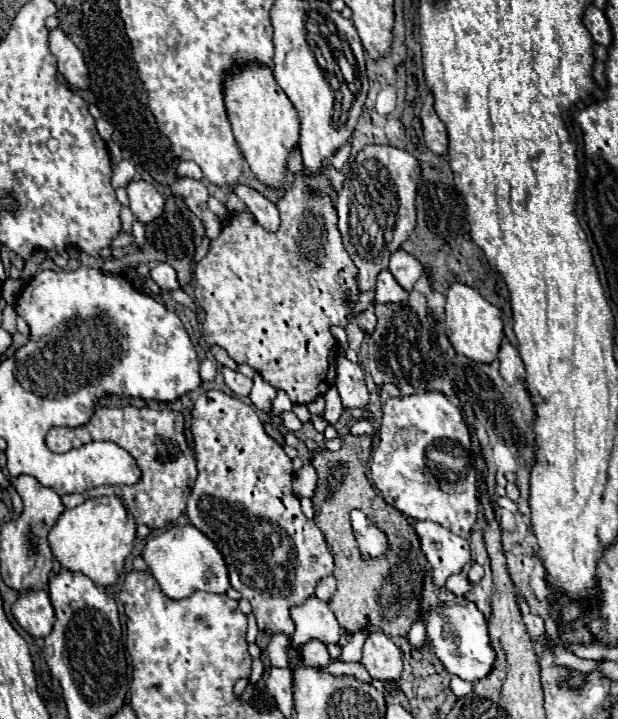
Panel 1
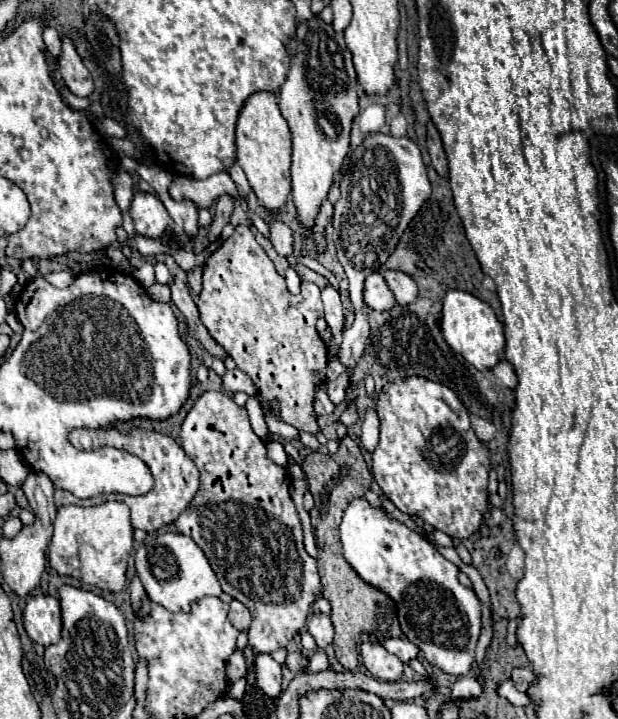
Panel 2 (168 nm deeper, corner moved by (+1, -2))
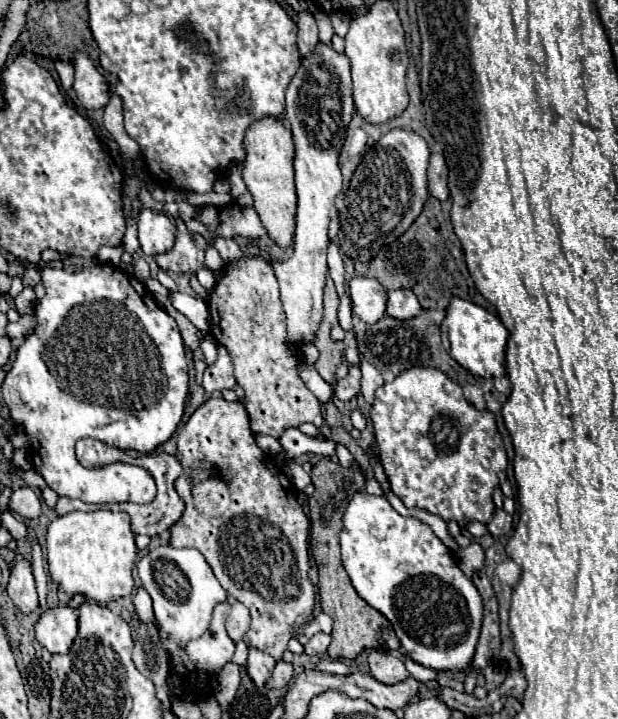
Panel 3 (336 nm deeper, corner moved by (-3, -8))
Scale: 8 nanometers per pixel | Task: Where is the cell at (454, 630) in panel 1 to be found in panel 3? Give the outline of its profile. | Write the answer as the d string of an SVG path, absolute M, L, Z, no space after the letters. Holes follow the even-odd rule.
M359 491L343 515L341 559L359 597L389 619L407 657L435 671L459 671L471 663L481 631L481 595L473 581L459 569L453 551L439 541L429 525L415 517L399 515L385 497Z

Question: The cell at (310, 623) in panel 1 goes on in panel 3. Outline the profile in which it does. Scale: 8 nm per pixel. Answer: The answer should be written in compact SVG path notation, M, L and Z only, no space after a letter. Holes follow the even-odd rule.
M317 633L317 635L311 637L309 643L305 645L305 655L309 655L309 657L319 657L319 655L323 655L323 653L327 651L329 643L331 643L331 635Z

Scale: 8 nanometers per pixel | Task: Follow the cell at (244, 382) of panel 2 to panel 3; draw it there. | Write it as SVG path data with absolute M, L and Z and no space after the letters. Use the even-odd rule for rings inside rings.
M219 345L217 349L217 359L213 365L207 365L205 373L203 373L203 389L207 393L213 391L221 391L221 389L233 389L237 385L235 377L233 377L233 361L231 355L227 353L227 349L223 345Z

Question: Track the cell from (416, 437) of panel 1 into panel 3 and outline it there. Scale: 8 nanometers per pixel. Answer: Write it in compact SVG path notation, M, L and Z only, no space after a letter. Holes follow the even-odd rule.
M415 367L415 369L407 369L407 373L399 373L395 377L393 383L385 383L381 385L377 391L375 391L375 401L373 401L373 407L371 407L371 413L369 413L371 421L373 421L373 431L375 431L375 443L379 445L381 449L381 463L383 463L383 469L389 477L389 483L391 483L391 489L393 493L407 505L407 507L421 507L421 509L427 509L429 513L435 513L435 515L441 515L445 521L451 521L455 519L461 527L465 527L469 521L481 521L481 523L489 523L489 519L493 517L493 499L491 499L491 493L495 491L495 487L499 487L499 483L505 479L505 471L507 471L507 453L505 453L505 447L503 447L503 439L501 439L501 433L497 429L497 423L495 423L495 415L489 411L489 409L475 409L463 395L463 389L451 381L445 373L439 373L439 369L431 369L431 367Z

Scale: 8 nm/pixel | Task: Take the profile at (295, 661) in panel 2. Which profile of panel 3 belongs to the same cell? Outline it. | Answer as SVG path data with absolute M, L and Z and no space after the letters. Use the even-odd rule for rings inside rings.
M281 661L281 663L275 665L275 669L273 669L273 673L267 681L267 687L269 689L283 689L283 687L287 687L291 677L293 677L293 665Z

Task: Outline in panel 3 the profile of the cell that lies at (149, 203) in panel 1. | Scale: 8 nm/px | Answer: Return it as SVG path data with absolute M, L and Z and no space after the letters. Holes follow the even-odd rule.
M141 209L137 217L137 227L139 227L139 243L145 255L167 253L167 249L175 245L177 227L165 213Z

